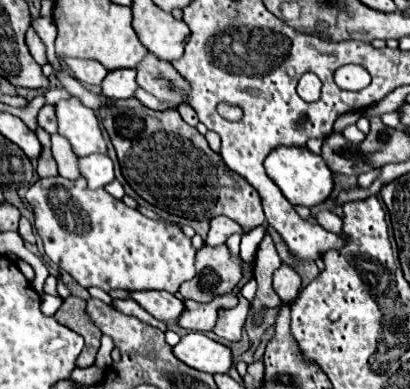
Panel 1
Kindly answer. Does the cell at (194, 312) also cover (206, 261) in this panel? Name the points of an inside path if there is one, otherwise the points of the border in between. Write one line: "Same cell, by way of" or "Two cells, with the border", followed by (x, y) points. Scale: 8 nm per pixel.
Two cells, with the border (184, 299), (200, 303), (209, 303), (211, 302), (211, 300), (215, 299), (215, 296), (227, 295), (229, 292), (234, 292)

